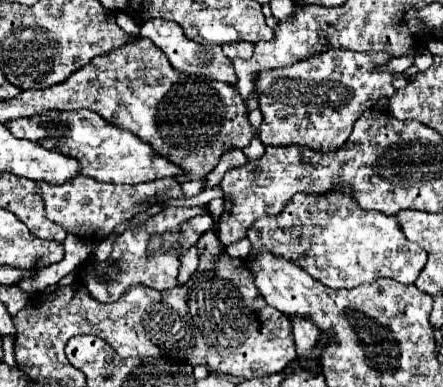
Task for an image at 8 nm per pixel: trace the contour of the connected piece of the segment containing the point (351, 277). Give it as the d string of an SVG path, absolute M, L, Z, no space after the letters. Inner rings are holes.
M331 190L323 196L297 194L279 216L257 220L247 238L253 250L269 250L301 266L309 276L325 278L329 288L355 288L383 276L413 284L427 262L427 252L401 234L397 218L361 210L345 190Z

